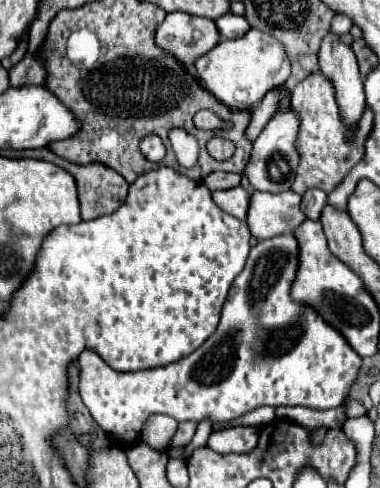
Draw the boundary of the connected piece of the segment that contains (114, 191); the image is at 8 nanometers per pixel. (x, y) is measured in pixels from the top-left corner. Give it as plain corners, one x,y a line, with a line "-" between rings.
42,148
42,150
28,150
30,158
40,158
40,160
48,160
64,170
68,170
74,178
76,178
76,184
78,184
78,198
80,198
80,206
82,206
82,218
84,220
94,220
94,218
100,218
102,214
112,214
124,200
126,200
126,194
128,194
128,182
112,168
104,166
104,164
86,164
86,166
78,166
78,164
72,164
60,156
56,156
52,150
48,148

